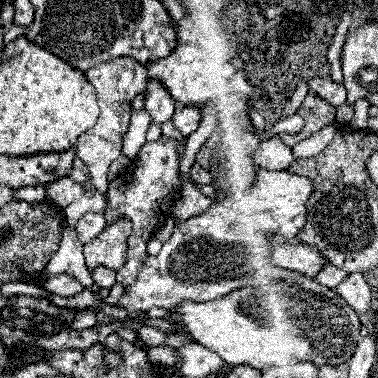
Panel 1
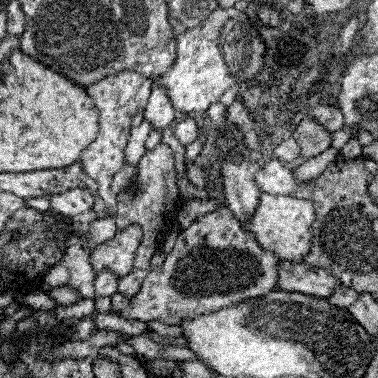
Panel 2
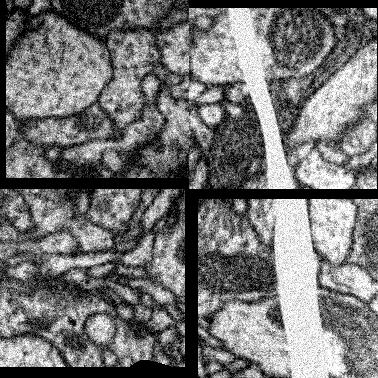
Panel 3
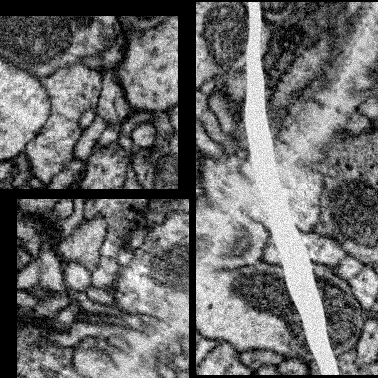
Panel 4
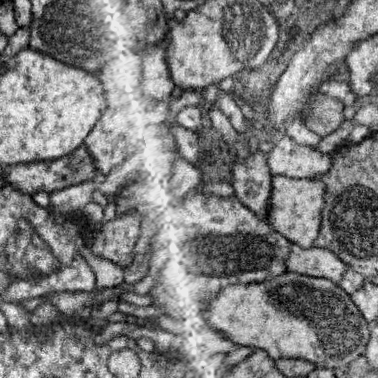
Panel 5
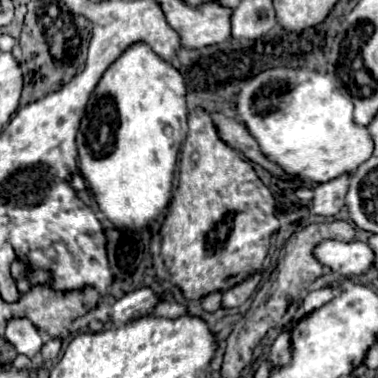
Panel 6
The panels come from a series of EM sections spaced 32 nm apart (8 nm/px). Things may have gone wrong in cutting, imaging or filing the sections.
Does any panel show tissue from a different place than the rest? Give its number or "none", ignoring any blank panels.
6

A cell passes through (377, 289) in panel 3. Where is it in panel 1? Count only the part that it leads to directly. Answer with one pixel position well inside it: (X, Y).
(290, 254)

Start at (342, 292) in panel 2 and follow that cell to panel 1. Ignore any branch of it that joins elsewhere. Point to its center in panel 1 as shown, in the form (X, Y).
(332, 277)

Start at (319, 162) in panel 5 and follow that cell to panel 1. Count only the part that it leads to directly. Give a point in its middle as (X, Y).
(273, 154)

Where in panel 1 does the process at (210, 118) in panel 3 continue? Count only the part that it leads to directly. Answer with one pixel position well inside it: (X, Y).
(186, 120)

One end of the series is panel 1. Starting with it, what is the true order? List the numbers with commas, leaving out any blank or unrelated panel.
1, 2, 4, 5, 3

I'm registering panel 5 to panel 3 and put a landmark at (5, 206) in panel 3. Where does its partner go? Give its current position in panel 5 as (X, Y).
(22, 246)

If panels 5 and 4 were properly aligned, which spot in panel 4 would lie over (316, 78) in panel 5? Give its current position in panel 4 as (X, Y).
(314, 83)

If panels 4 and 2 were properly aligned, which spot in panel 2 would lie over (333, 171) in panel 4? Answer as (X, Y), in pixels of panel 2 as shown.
(327, 198)

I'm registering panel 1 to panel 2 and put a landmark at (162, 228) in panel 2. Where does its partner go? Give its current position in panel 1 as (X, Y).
(155, 218)

